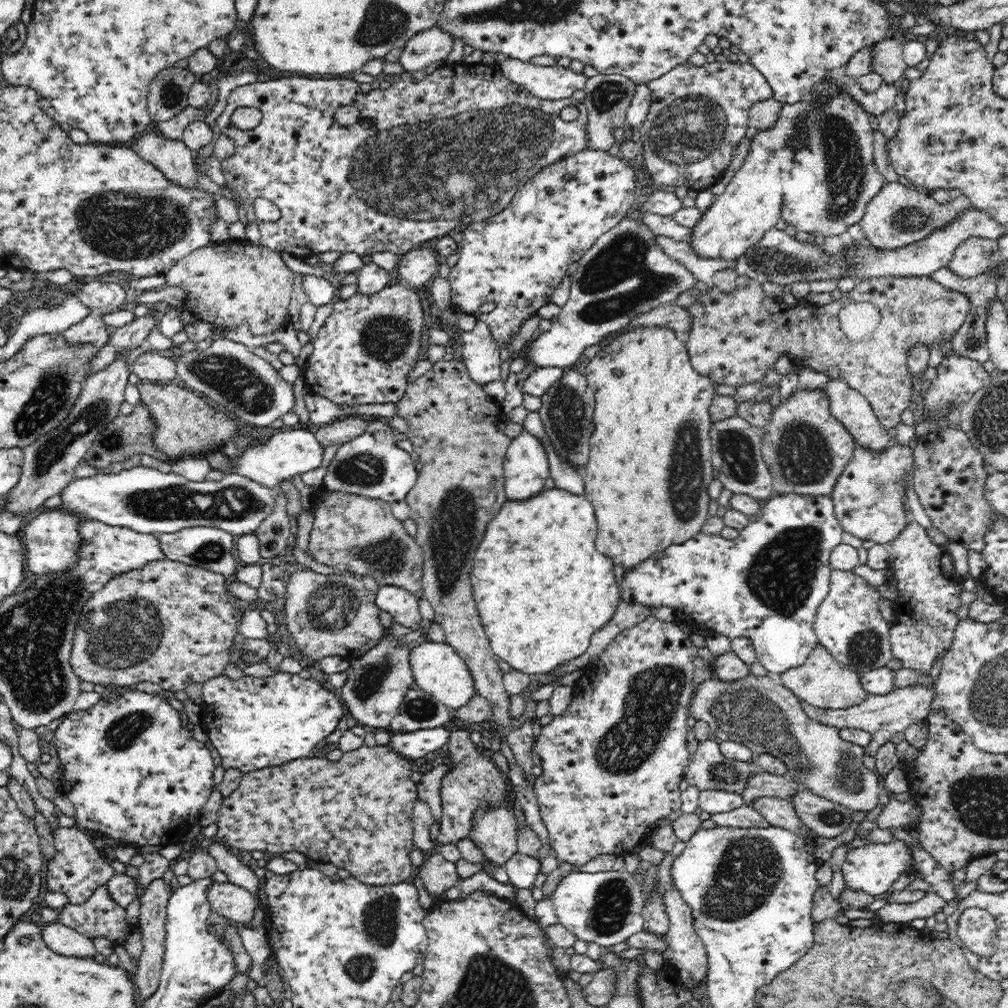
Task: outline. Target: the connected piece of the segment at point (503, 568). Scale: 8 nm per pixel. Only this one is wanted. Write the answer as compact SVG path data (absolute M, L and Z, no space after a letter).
M558 487L542 489L526 500L510 500L488 523L470 571L473 598L492 653L517 671L536 677L585 654L591 636L604 628L621 603L614 563L594 548L596 518L584 496Z

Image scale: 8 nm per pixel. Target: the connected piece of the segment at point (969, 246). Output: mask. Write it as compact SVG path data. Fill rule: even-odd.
M972 237L960 243L947 267L962 278L974 278L1001 261L998 239Z

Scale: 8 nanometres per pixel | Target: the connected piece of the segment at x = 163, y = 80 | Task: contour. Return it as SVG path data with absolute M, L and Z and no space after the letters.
M168 67L150 82L147 110L152 121L171 120L188 106L188 92L196 76L188 68Z

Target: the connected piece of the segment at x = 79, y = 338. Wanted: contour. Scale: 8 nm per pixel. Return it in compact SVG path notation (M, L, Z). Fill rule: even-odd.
M94 310L89 311L90 314L84 320L64 330L62 337L68 343L92 344L98 348L102 348L110 340L110 334L108 334L108 330L106 330L107 326L104 324L102 318L103 314L94 312Z

